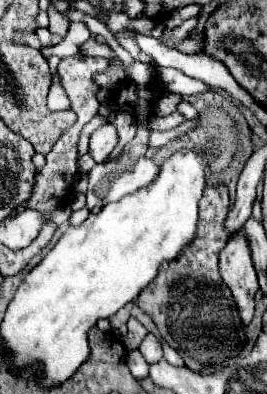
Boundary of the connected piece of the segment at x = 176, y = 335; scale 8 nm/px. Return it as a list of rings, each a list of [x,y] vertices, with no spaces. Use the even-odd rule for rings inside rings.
[[[206,185],[204,199],[200,199],[196,239],[184,247],[176,261],[164,263],[156,279],[136,297],[136,305],[142,305],[142,311],[152,317],[162,339],[180,353],[192,371],[202,371],[204,367],[236,357],[246,343],[246,331],[240,323],[236,303],[218,273],[218,255],[228,241],[224,229],[228,205],[226,185]]]

